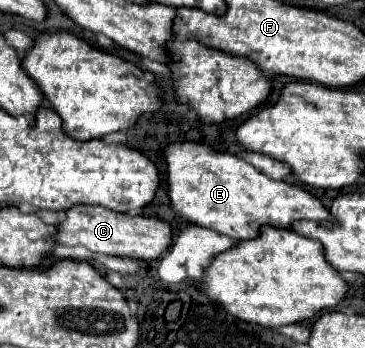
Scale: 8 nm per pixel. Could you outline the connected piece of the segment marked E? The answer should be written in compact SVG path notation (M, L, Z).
M169 143L163 149L167 161L167 189L171 209L185 221L213 229L235 241L257 237L261 225L289 229L297 219L325 221L331 219L329 211L317 197L298 185L275 181L255 169L251 163L237 159L231 153L213 151L203 143Z

